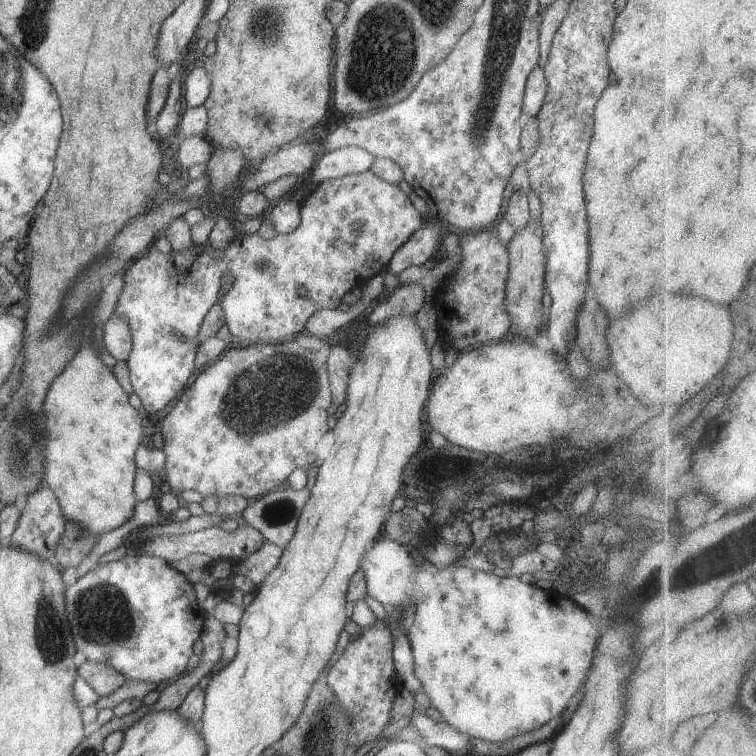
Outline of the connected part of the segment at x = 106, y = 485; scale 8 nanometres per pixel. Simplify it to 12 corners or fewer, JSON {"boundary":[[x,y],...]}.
{"boundary":[[88,338],[47,392],[43,480],[102,537],[130,520],[140,412]]}

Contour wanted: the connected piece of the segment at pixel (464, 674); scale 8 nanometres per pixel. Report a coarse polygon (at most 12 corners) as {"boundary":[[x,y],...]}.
{"boundary":[[377,538],[422,692],[494,743],[560,717],[600,632],[552,590]]}

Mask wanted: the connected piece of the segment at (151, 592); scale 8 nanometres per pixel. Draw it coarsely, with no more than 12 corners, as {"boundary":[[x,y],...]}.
{"boundary":[[128,552],[66,588],[74,644],[130,681],[185,673],[204,614]]}

